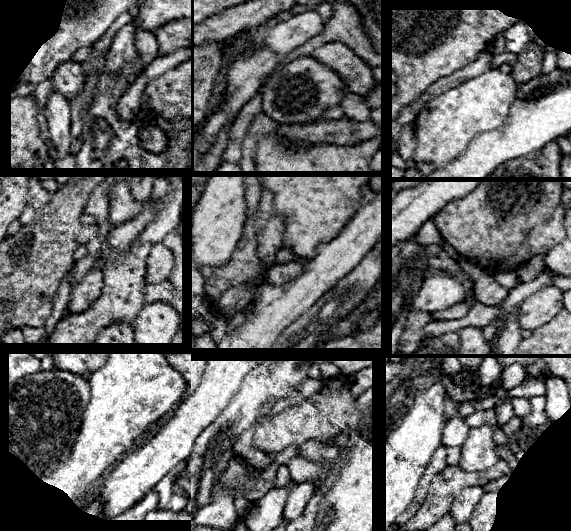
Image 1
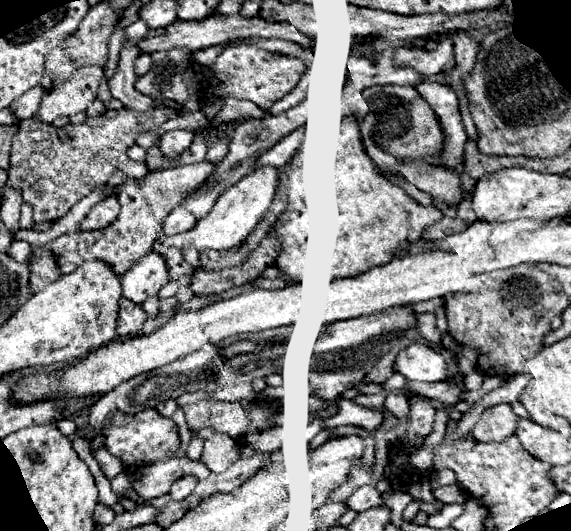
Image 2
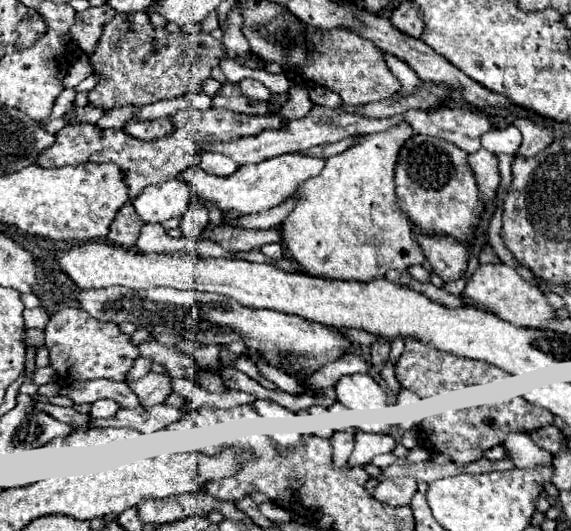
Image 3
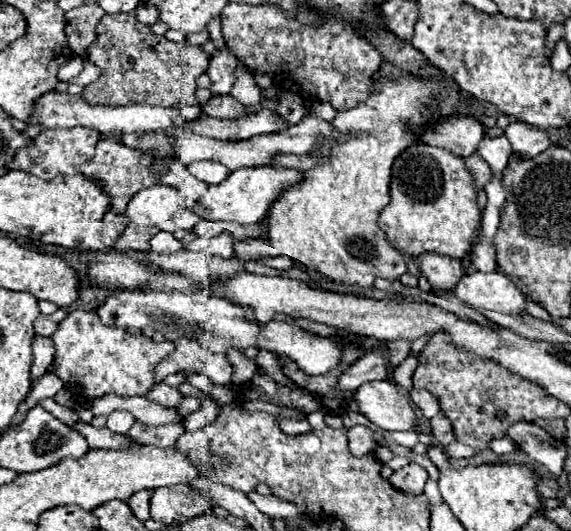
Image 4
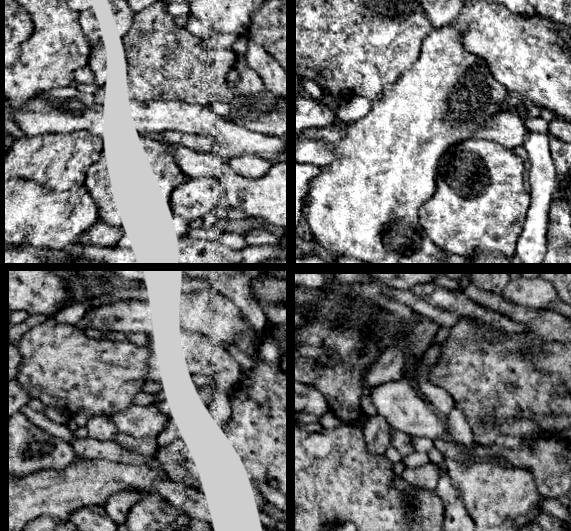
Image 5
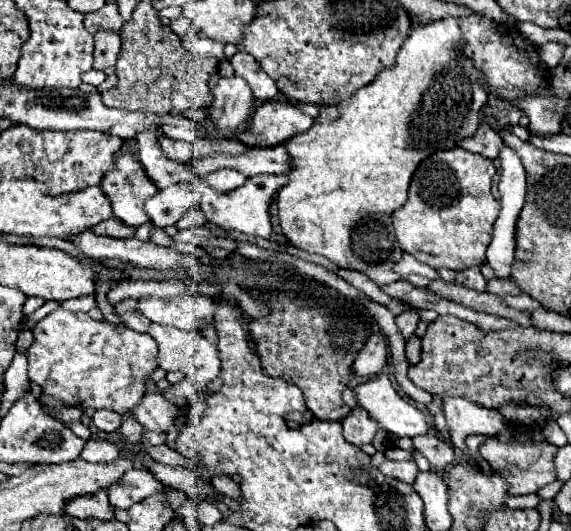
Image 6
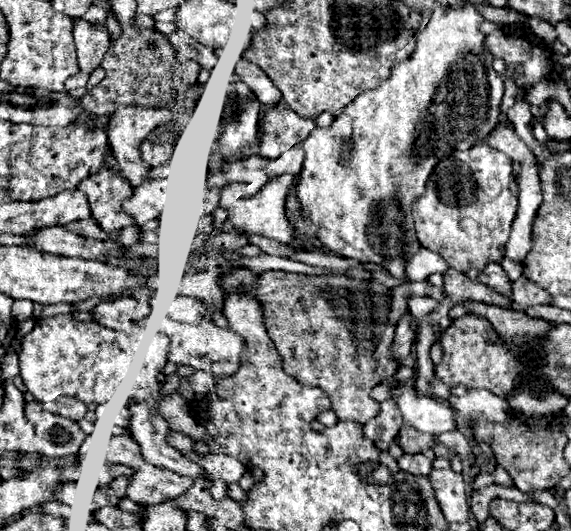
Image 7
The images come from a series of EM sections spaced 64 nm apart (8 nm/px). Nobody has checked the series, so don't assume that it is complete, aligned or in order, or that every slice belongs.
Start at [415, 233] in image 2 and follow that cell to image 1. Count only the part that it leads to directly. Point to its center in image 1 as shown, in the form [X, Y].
[320, 188]

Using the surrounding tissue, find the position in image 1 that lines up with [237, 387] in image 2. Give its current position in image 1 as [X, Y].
[298, 389]

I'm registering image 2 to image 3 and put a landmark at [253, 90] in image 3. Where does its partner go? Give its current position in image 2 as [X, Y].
[178, 139]

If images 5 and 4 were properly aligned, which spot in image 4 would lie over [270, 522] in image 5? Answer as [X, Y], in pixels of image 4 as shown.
[254, 525]

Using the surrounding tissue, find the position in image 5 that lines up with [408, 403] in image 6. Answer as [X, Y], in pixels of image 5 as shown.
[432, 406]

